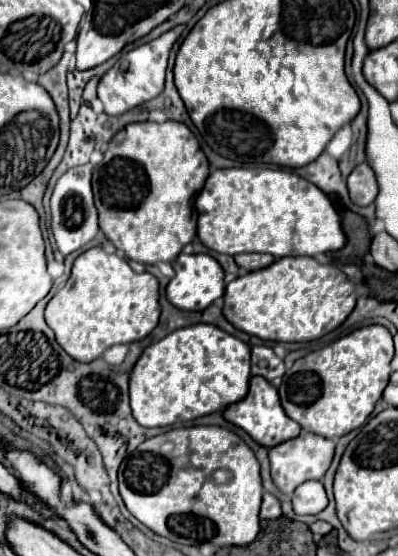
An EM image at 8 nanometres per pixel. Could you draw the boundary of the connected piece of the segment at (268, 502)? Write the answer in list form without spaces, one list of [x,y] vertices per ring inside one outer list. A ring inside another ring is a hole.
[[[264,492],[259,516],[261,520],[274,520],[280,518],[282,516],[280,500],[278,500],[276,496]]]

